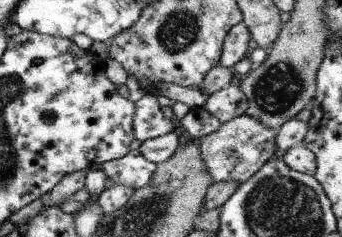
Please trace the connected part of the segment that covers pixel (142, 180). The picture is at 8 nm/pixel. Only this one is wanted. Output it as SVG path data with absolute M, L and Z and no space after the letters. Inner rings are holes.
M133 149L123 158L109 161L101 168L109 184L116 183L137 190L149 184L156 171L156 164L144 159L139 150Z

